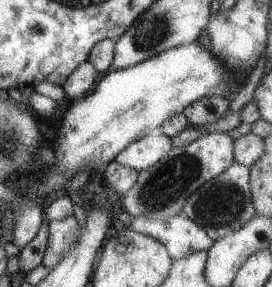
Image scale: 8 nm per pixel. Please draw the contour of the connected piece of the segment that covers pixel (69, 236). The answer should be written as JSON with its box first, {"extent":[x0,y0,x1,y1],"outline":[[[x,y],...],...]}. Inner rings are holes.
{"extent":[41,215,81,270],"outline":[[[72,215],[62,221],[51,219],[48,224],[48,248],[41,264],[51,270],[53,265],[71,249],[79,237],[81,229],[78,221]]]}

